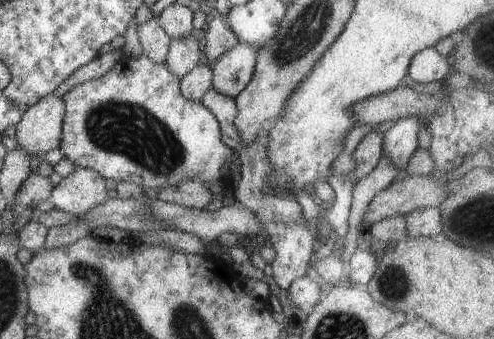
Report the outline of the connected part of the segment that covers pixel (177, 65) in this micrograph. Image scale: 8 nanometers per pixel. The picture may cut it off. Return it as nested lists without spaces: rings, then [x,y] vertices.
[[[193,31],[186,38],[173,38],[169,44],[166,64],[179,79],[204,60],[203,49],[196,39],[197,32]]]

